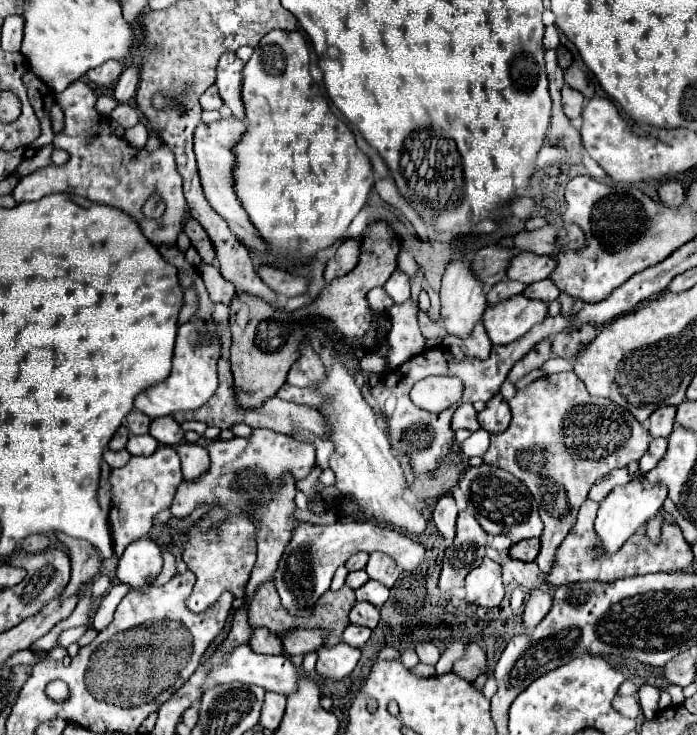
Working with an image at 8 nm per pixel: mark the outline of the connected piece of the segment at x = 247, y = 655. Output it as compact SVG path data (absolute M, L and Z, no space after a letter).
M246 643L234 647L230 651L230 655L224 657L222 663L214 665L208 671L208 679L218 685L240 681L240 683L248 683L248 685L260 685L266 691L274 691L274 693L282 693L282 695L288 695L296 689L298 677L300 677L300 671L292 665L288 655L258 655Z

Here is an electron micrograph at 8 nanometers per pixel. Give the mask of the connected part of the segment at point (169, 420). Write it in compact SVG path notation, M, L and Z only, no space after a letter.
M160 417L150 423L150 435L164 445L178 445L184 441L182 427L174 421L174 417Z

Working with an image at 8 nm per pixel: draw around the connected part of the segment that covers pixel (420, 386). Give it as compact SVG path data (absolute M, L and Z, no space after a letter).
M429 376L418 381L410 391L410 399L420 409L440 413L462 397L462 381L458 377Z

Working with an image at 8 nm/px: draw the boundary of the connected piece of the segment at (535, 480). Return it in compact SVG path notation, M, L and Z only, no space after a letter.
M572 371L554 373L530 383L524 389L518 389L516 395L510 399L510 409L512 409L510 427L502 433L490 435L490 447L482 455L482 459L484 463L498 465L500 469L506 469L514 477L518 477L522 483L526 483L532 497L536 499L544 523L544 533L540 537L542 547L536 557L536 563L544 573L550 573L556 561L556 549L574 527L576 513L584 503L594 481L616 467L626 467L630 461L638 461L646 453L652 437L620 405L590 395L584 383Z

